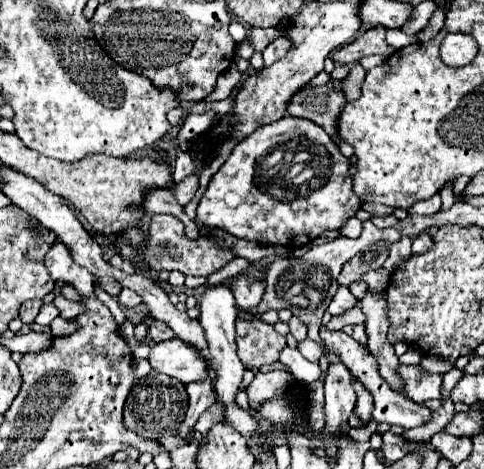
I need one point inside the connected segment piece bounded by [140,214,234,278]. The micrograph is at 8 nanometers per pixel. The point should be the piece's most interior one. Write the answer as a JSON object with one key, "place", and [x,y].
{"place":[165,247]}

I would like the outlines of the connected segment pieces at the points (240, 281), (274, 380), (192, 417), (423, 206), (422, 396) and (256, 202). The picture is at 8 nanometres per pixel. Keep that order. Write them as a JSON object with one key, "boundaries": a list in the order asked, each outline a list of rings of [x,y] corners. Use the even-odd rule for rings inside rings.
{"boundaries":[[[[238,276],[230,284],[230,290],[236,298],[236,304],[244,310],[254,308],[254,306],[260,304],[264,288],[266,288],[266,284],[262,280],[256,280],[256,278],[250,278],[250,276]]],[[[286,370],[258,372],[256,378],[252,380],[252,384],[246,388],[250,410],[258,412],[266,400],[274,400],[274,398],[282,396],[284,390],[288,390],[288,386],[292,384],[292,380],[294,378]]],[[[206,378],[204,382],[198,382],[198,384],[188,384],[186,392],[188,392],[188,412],[186,412],[186,418],[180,424],[180,430],[178,430],[176,436],[190,444],[196,420],[214,404],[216,394],[212,390],[210,378]]],[[[434,194],[432,198],[428,198],[428,200],[420,200],[420,202],[416,202],[410,210],[408,210],[408,214],[422,214],[422,216],[432,216],[432,214],[436,214],[438,210],[440,210],[440,194]]],[[[398,366],[398,376],[404,380],[404,396],[416,404],[424,404],[426,400],[440,398],[442,374],[432,374],[422,370],[422,366]]],[[[284,116],[272,126],[262,126],[244,138],[224,162],[224,166],[212,176],[200,206],[196,222],[210,228],[222,228],[242,240],[254,240],[268,246],[292,246],[300,248],[310,244],[326,230],[342,228],[348,218],[360,210],[360,200],[352,190],[350,160],[340,154],[338,146],[324,132],[322,126],[312,120]]]]}

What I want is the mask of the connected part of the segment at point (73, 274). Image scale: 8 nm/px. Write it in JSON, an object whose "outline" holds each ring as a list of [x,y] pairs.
{"outline":[[[56,242],[56,246],[52,246],[52,250],[46,254],[46,268],[56,282],[74,284],[76,290],[84,296],[94,294],[94,276],[88,274],[88,270],[82,266],[76,266],[68,246],[62,242]]]}

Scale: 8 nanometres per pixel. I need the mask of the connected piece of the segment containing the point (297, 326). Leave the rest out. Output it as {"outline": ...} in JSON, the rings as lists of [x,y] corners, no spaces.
{"outline":[[[292,318],[290,322],[288,322],[288,326],[290,326],[290,334],[298,340],[298,342],[302,342],[304,338],[306,338],[306,334],[308,334],[308,328],[306,328],[306,324],[300,320],[300,318]]]}

